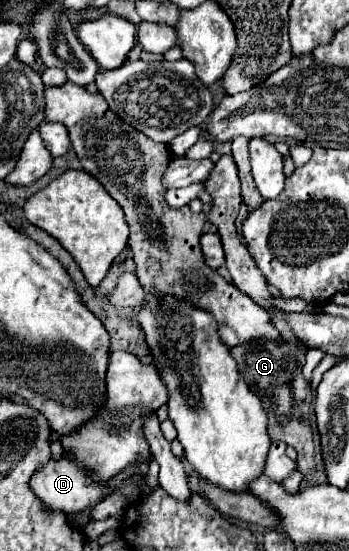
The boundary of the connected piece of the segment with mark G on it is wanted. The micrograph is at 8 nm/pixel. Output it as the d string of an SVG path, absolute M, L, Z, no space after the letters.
M254 340L242 346L230 348L232 358L236 360L240 374L244 382L248 382L250 390L258 394L266 414L268 414L268 434L272 440L282 440L288 446L292 446L298 452L298 470L302 472L304 480L310 480L316 472L314 462L314 436L310 426L310 404L314 400L310 384L302 378L304 368L304 356L306 350L300 342L288 342L282 344L266 342L266 340Z

